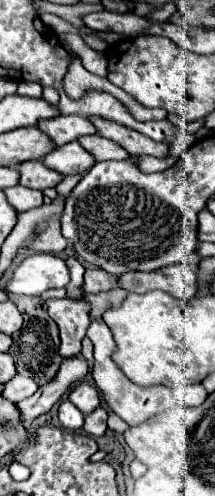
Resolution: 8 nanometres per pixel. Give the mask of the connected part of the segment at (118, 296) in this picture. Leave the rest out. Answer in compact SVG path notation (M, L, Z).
M113 288L109 292L97 292L97 294L87 294L87 304L91 306L91 316L101 318L103 312L115 304L119 304L125 298L127 292L121 288Z

